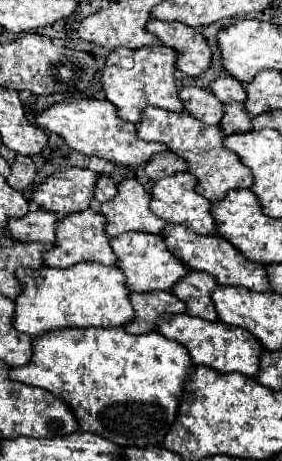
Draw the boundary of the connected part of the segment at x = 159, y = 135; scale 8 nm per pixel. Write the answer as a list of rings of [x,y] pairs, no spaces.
[[[148,106],[142,110],[142,120],[136,126],[136,132],[138,138],[148,142],[162,142],[174,154],[178,154],[188,164],[188,172],[196,176],[196,192],[212,202],[222,200],[230,190],[252,186],[254,180],[252,170],[248,170],[234,152],[222,148],[224,134],[220,126],[206,126],[200,120],[188,116],[188,112],[176,114],[176,112]]]

